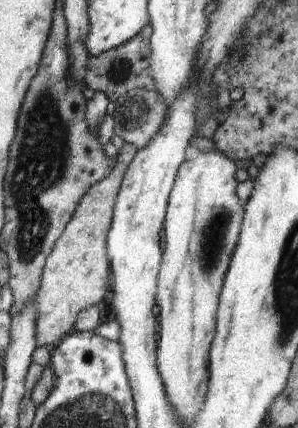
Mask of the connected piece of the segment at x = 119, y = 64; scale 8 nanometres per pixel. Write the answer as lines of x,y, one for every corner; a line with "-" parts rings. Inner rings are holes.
147,22
131,40
125,44
107,50
105,53
87,58
85,66
85,87
94,92
103,92
111,102
117,102
120,96
133,88
154,89
155,80
149,72
149,58
151,58
150,38
152,33
151,22

